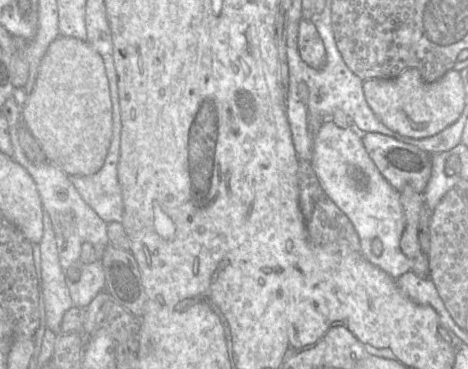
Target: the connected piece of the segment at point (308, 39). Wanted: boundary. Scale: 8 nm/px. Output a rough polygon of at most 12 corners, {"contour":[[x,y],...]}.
{"contour":[[313,21],[299,22],[297,47],[314,69],[327,61],[323,41]]}

